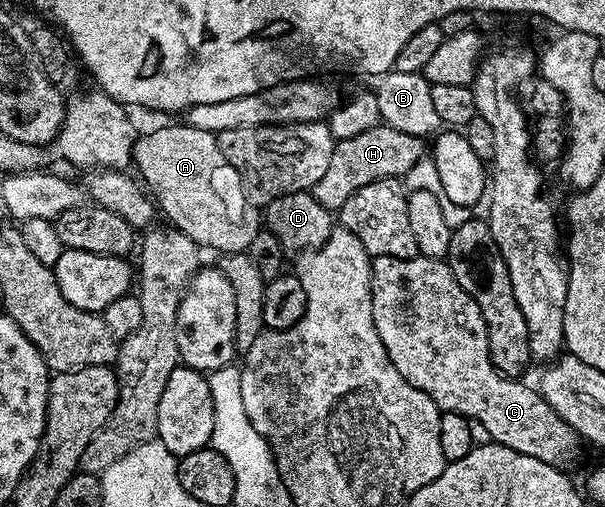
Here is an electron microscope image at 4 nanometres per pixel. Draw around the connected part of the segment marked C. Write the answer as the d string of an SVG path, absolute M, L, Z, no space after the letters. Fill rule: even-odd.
M420 255L411 259L372 258L371 307L375 331L379 331L379 339L383 339L383 347L391 363L395 363L395 371L399 371L411 387L419 387L438 409L457 412L481 424L490 442L511 447L511 451L519 451L519 455L531 455L531 459L539 459L556 469L572 470L572 465L581 457L581 436L545 402L534 386L532 389L524 385L524 380L504 377L493 366L483 315L475 299L459 287L448 260Z

